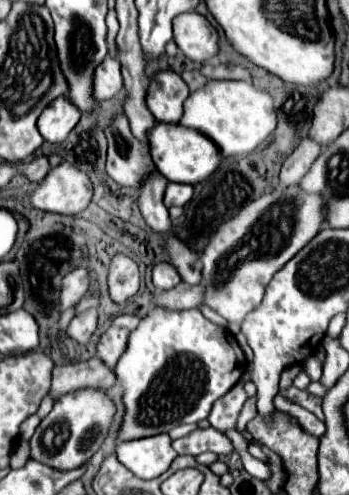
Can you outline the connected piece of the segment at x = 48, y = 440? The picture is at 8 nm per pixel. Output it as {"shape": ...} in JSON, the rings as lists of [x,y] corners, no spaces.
{"shape":[[[79,389],[75,393],[67,393],[55,401],[53,411],[41,419],[37,431],[31,437],[31,459],[49,465],[57,471],[79,469],[103,443],[107,437],[107,425],[115,413],[113,403],[105,393],[95,389]]]}

